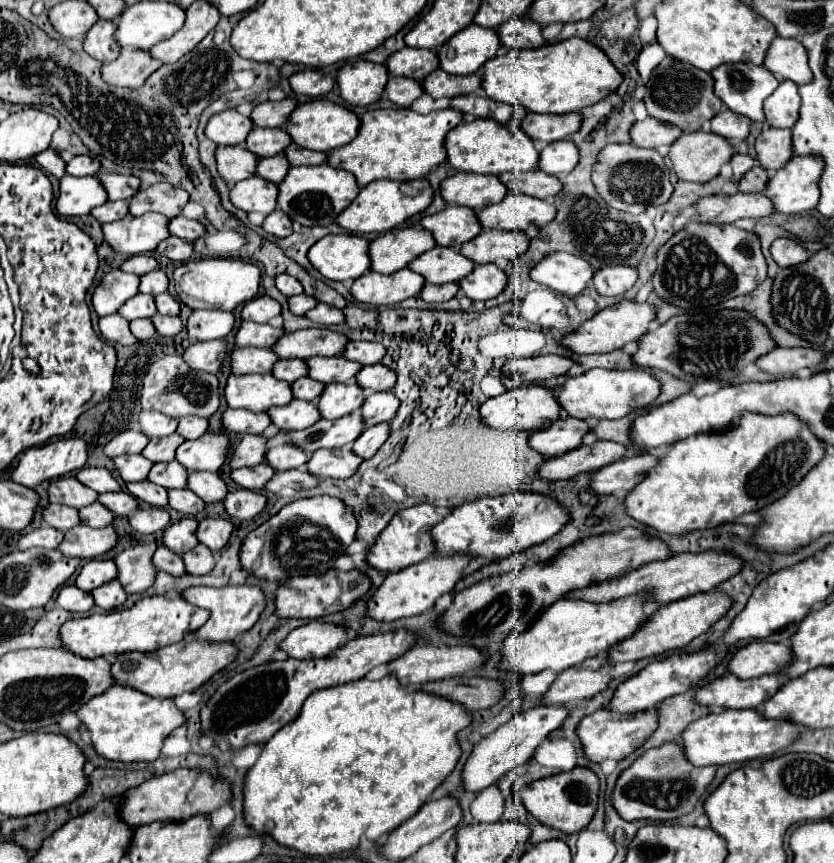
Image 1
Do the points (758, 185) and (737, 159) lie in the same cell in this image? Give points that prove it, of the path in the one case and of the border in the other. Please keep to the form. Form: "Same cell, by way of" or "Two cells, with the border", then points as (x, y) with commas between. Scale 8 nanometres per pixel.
Two cells, with the border (739, 182), (746, 175), (746, 172), (749, 172), (755, 165), (758, 164)

